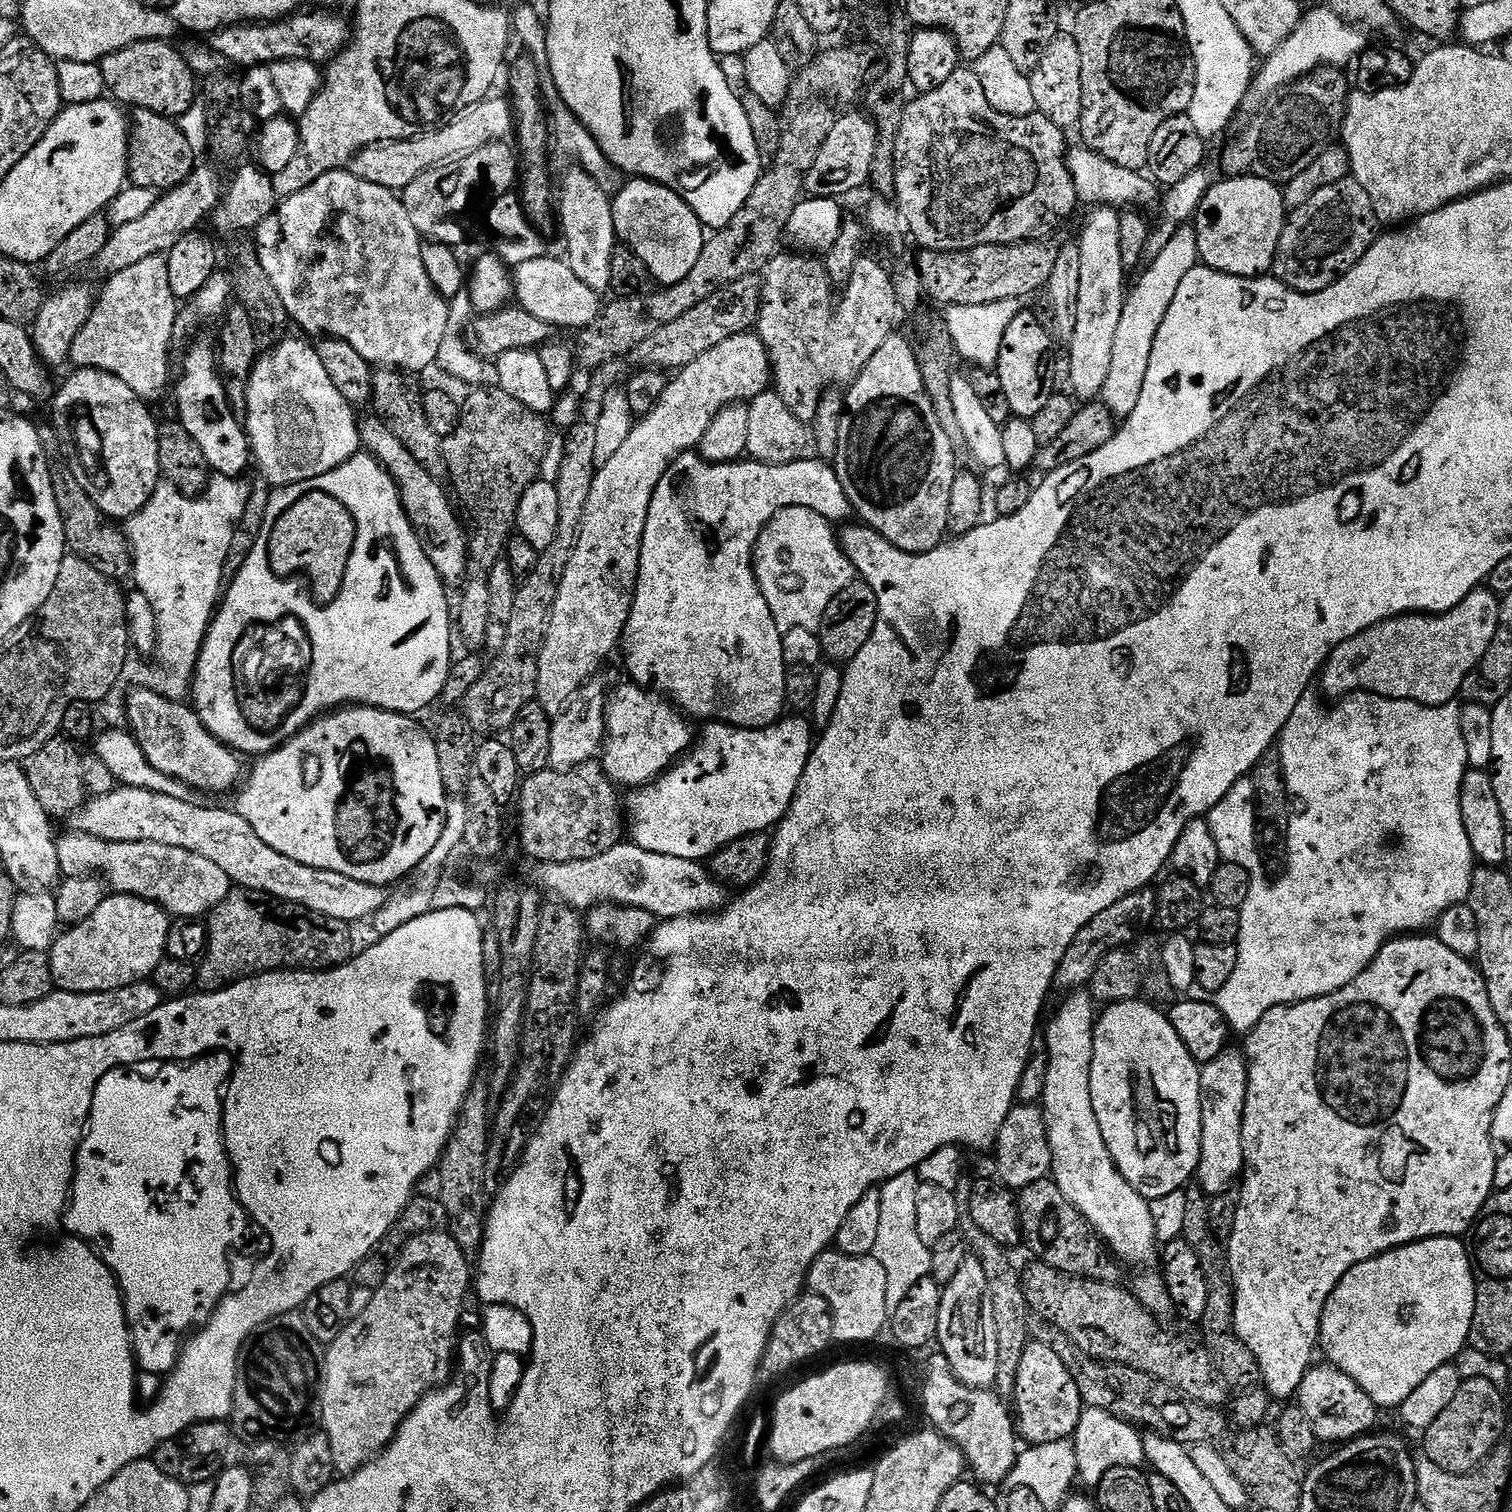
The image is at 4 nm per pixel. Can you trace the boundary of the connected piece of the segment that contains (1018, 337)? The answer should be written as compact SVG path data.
M1021 310L1006 326L1006 334L1002 338L1002 350L998 350L998 362L995 371L1002 378L1002 391L1006 394L1006 402L1010 404L1013 417L1031 422L1050 402L1053 393L1046 390L1048 367L1052 364L1052 340L1054 336L1040 325L1034 313Z

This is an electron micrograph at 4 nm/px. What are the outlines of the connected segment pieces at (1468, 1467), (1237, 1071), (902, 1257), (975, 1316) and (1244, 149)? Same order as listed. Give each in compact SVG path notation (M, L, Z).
M1486 1378L1465 1379L1450 1406L1423 1433L1423 1455L1430 1457L1439 1468L1447 1472L1470 1472L1478 1468L1496 1449L1496 1445L1501 1443L1503 1436L1500 1435L1508 1420L1504 1413L1504 1397L1505 1393Z
M1239 1051L1220 1052L1218 1058L1214 1058L1200 1069L1202 1142L1195 1179L1204 1195L1209 1198L1233 1191L1234 1185L1241 1179L1244 1171L1242 1118L1246 1106L1247 1089L1248 1062Z
M919 1171L903 1172L887 1180L879 1189L882 1214L878 1221L878 1242L874 1253L886 1270L886 1306L893 1309L910 1294L910 1286L930 1273L931 1251L918 1238Z
M969 1254L962 1266L958 1266L958 1274L954 1274L949 1284L943 1285L942 1291L944 1297L936 1335L939 1351L948 1359L960 1383L973 1390L991 1389L998 1369L998 1342L986 1307L986 1274L980 1261Z
M1336 66L1317 68L1275 93L1245 126L1244 133L1225 150L1224 168L1228 171L1225 173L1229 177L1257 176L1281 186L1298 178L1341 135L1350 80L1340 72L1343 71Z

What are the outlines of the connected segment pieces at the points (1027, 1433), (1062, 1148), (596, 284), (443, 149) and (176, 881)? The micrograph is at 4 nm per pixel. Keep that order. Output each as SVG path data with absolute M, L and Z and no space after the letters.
M1029 1343L1022 1354L1021 1365L1018 1366L1017 1384L1014 1395L1014 1423L1019 1435L1028 1439L1029 1445L1049 1444L1069 1439L1075 1433L1082 1401L1078 1394L1078 1386L1074 1378L1070 1378L1070 1370L1054 1354L1051 1343Z
M1077 990L1067 993L1063 997L1064 1000L1060 1004L1060 1009L1053 1014L1052 1017L1047 1017L1046 1027L1042 1032L1042 1044L1044 1040L1043 1051L1048 1057L1049 1065L1046 1069L1046 1086L1044 1097L1042 1099L1042 1111L1044 1113L1044 1121L1046 1122L1046 1134L1048 1135L1048 1142L1050 1144L1050 1154L1052 1155L1052 1170L1050 1173L1051 1179L1056 1181L1058 1190L1062 1190L1062 1194L1077 1210L1084 1221L1088 1223L1088 1227L1092 1229L1095 1235L1099 1236L1104 1241L1109 1252L1121 1265L1136 1268L1139 1264L1148 1264L1152 1259L1157 1259L1158 1256L1158 1241L1154 1234L1154 1220L1150 1218L1150 1203L1145 1200L1143 1196L1138 1194L1138 1190L1134 1190L1134 1186L1130 1186L1130 1182L1126 1182L1126 1178L1122 1178L1122 1174L1118 1170L1118 1166L1114 1162L1114 1158L1110 1154L1110 1150L1106 1146L1106 1138L1102 1138L1102 1126L1098 1126L1098 1114L1094 1114L1094 1098L1090 1098L1090 1066L1092 1065L1092 1058L1094 1052L1094 1034L1093 1030L1096 1028L1096 1021L1098 1019L1098 1005L1092 998L1092 993L1087 990Z
M579 166L572 169L564 176L564 189L558 192L558 222L564 226L564 244L568 247L566 262L594 290L597 294L607 293L612 287L612 254L618 247L618 239L614 228L614 218L611 217L612 201L609 193L601 188L600 183Z
M489 98L480 100L469 108L457 108L439 128L423 132L409 140L392 140L388 144L375 144L372 148L363 148L352 159L350 171L374 186L403 190L431 168L438 168L455 161L461 156L468 156L487 144L504 142L513 135L514 117L511 103L507 99Z
M75 830L69 833L56 841L61 877L76 879L99 874L113 893L154 902L172 918L207 917L234 887L226 870L214 866L210 858L202 858L202 854L190 850L178 850L178 846L162 846L162 842L111 844L93 836L81 836Z

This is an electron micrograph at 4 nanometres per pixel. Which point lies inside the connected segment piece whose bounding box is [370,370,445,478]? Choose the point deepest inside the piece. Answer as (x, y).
(399, 403)

